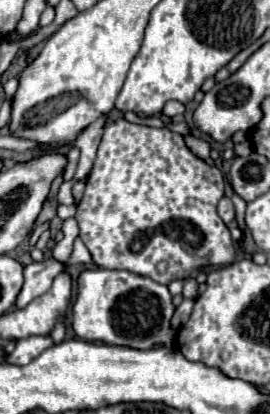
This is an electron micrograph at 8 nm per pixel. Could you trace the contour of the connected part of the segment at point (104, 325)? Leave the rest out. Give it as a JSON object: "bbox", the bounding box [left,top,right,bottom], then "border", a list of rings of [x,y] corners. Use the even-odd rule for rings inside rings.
{"bbox":[72,267,176,349],"border":[[[92,267],[84,269],[78,277],[78,293],[72,305],[72,327],[74,333],[84,341],[132,349],[150,349],[156,343],[172,347],[176,335],[170,327],[172,313],[172,295],[166,285],[130,271]]]}

